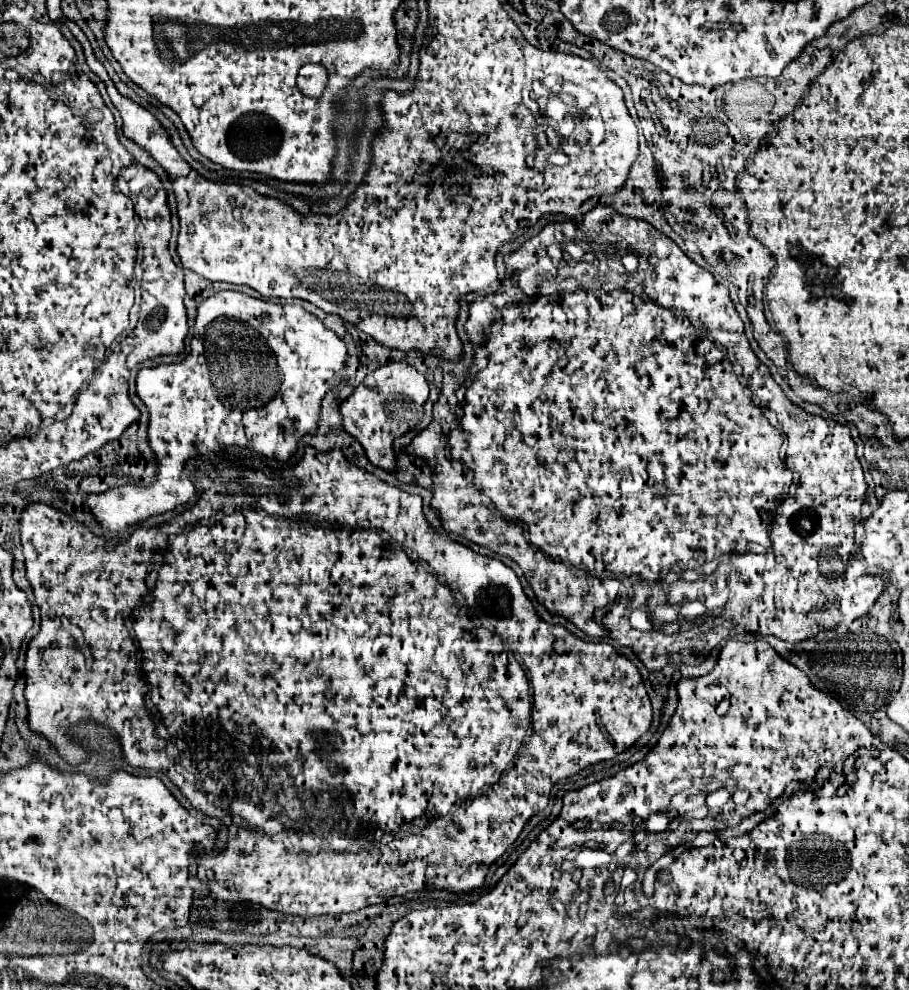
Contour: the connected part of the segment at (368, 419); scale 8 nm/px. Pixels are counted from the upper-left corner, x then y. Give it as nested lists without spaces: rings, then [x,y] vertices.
[[[387,363],[367,375],[365,381],[339,405],[343,429],[363,445],[367,459],[373,465],[393,471],[393,439],[395,435],[405,435],[423,419],[423,403],[427,397],[429,385],[415,367],[407,363]]]

